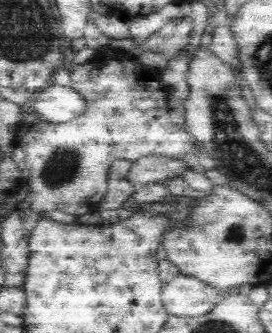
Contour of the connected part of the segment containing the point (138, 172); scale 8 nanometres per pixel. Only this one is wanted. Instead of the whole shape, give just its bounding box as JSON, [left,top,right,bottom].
[125,156,185,188]

